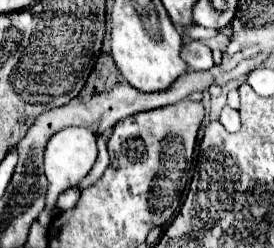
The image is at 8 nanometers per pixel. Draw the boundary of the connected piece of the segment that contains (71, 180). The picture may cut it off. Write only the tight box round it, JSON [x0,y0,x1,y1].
[38,126,98,227]

